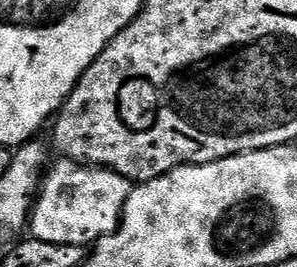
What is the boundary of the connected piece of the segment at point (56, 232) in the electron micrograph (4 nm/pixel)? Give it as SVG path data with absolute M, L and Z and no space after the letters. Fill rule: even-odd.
M66 158L56 162L60 163L53 162L43 176L42 186L34 200L30 216L31 238L50 241L54 245L87 248L118 230L134 184L105 167L90 167Z

